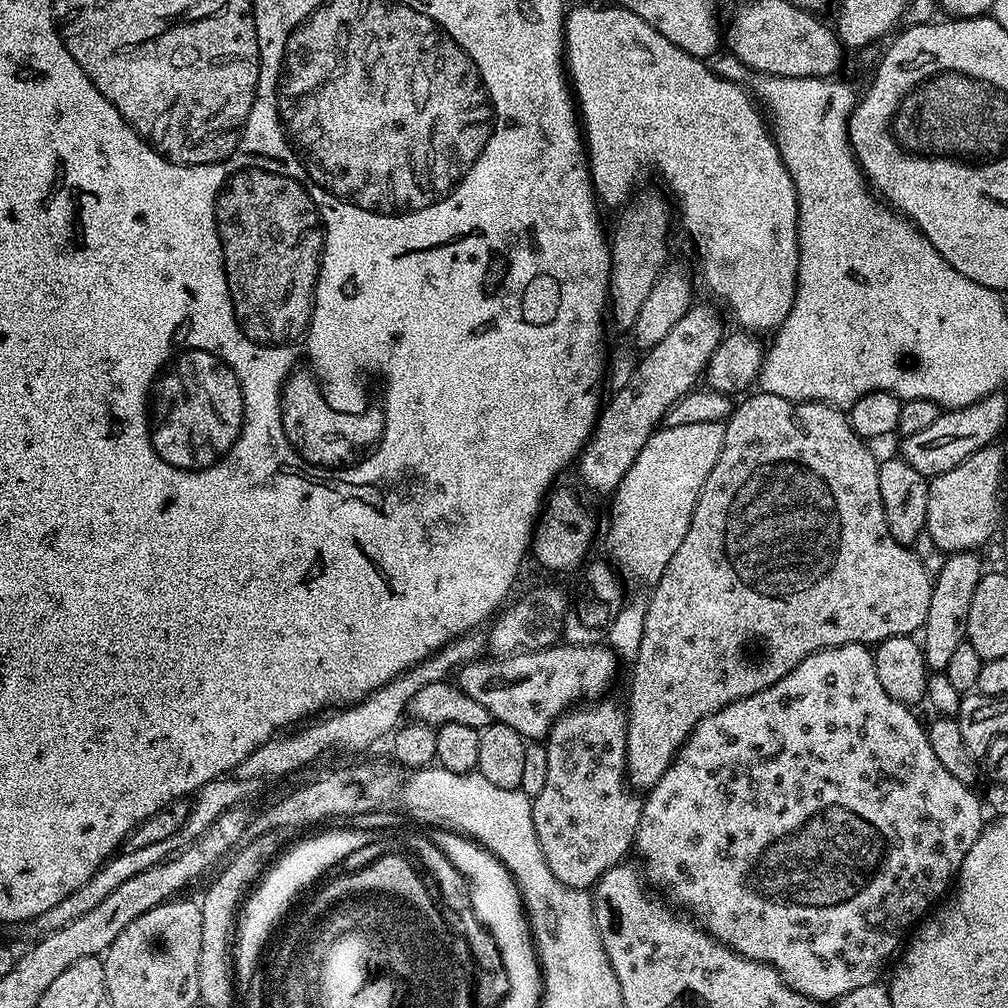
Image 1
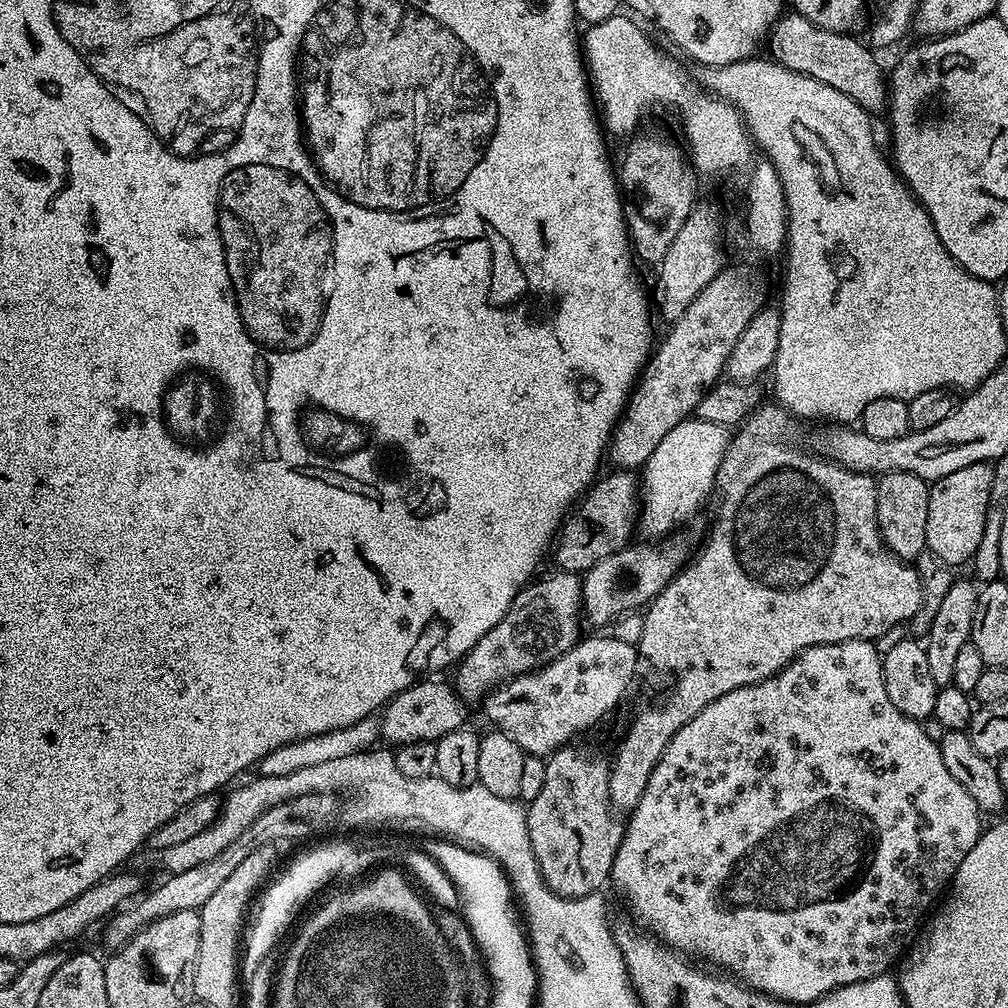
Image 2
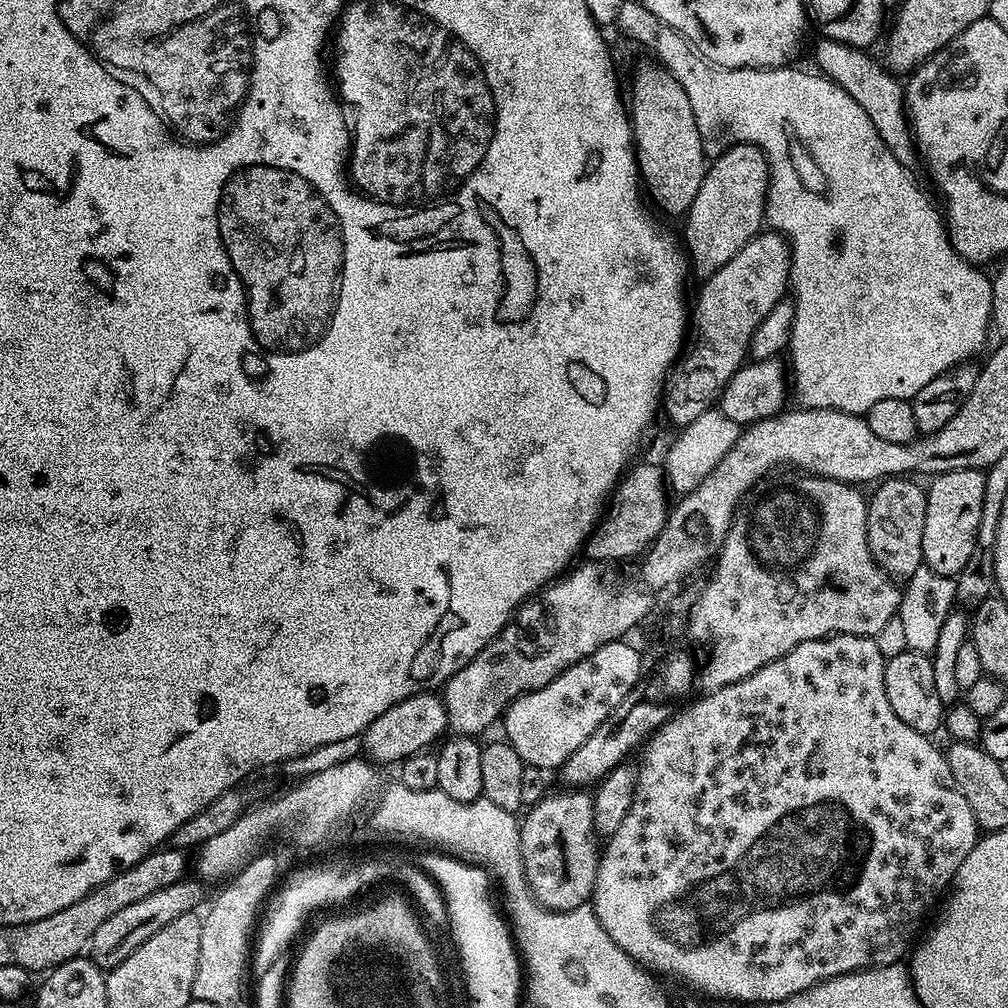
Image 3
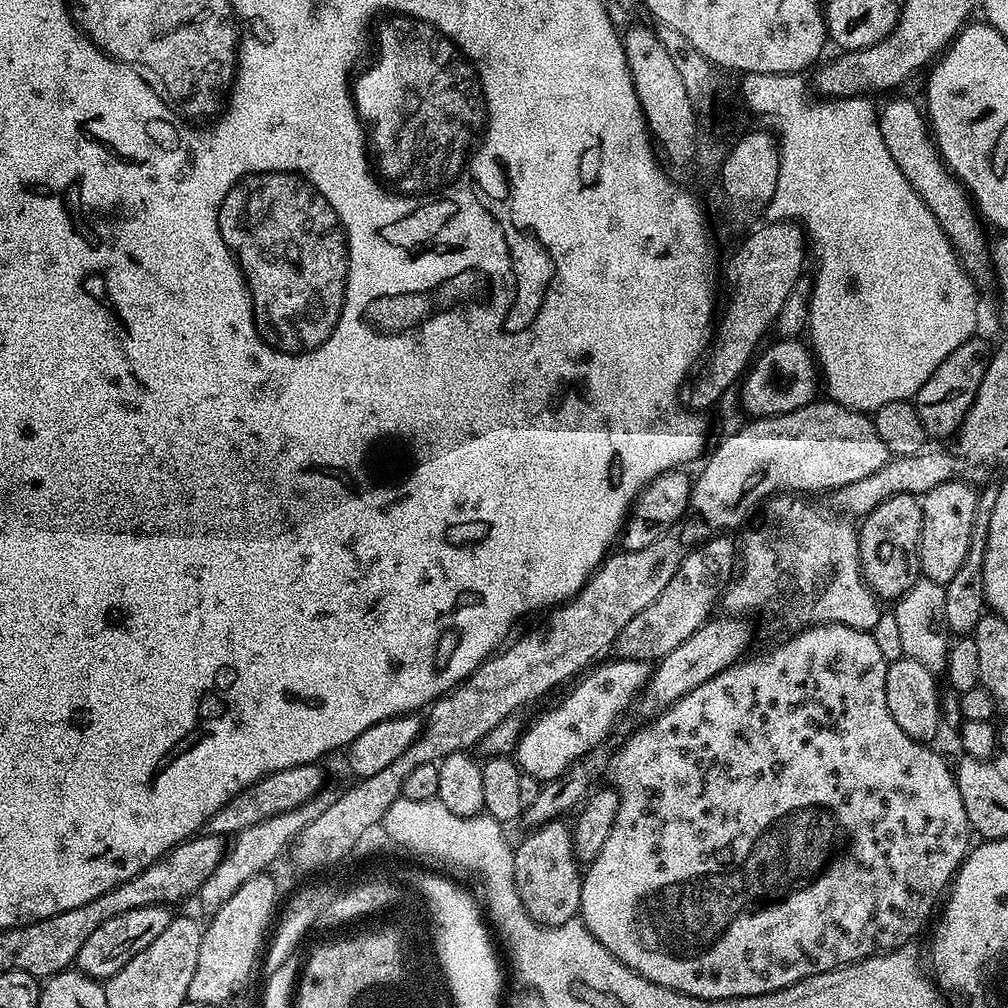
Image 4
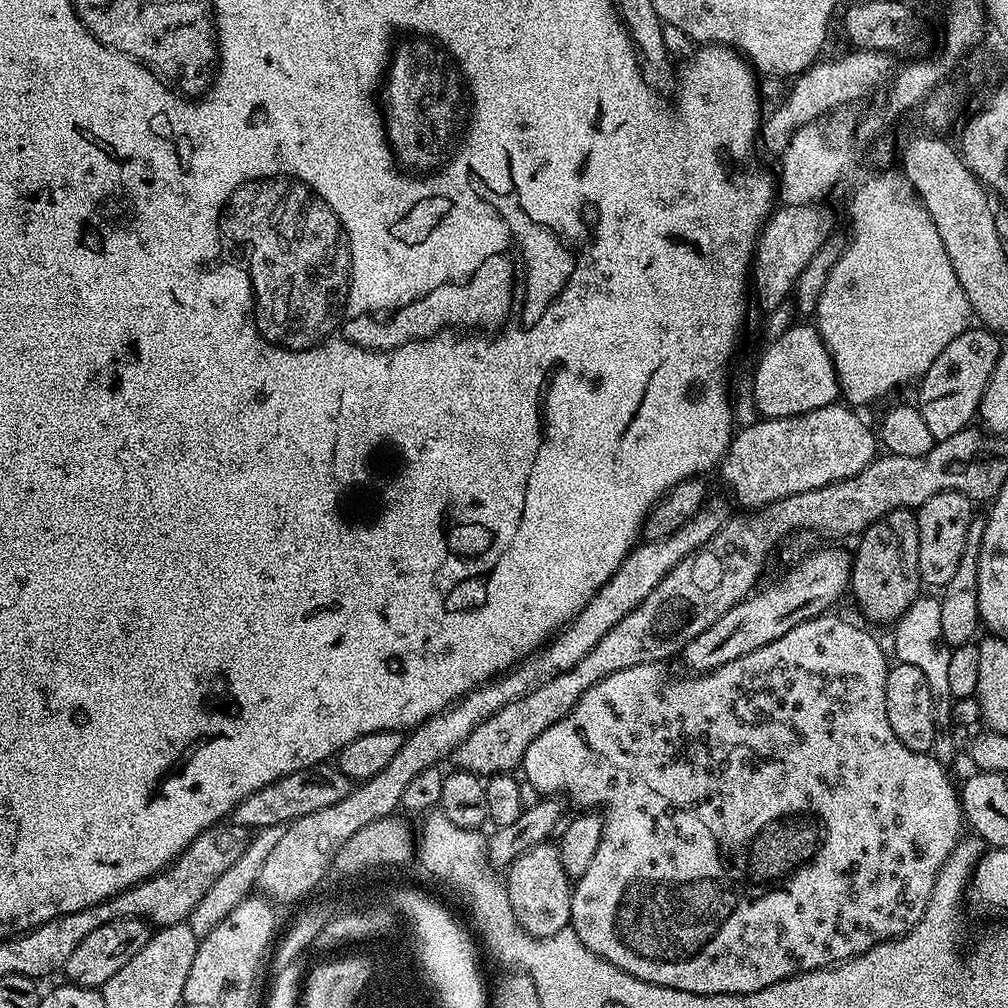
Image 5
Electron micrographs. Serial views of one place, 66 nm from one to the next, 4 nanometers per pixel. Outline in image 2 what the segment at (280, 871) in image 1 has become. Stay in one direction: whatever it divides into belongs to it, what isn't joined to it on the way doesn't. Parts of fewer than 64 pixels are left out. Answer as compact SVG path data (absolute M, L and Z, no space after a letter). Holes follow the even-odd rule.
M328 844L314 848L300 855L280 876L271 881L259 897L260 904L250 930L246 936L241 959L241 975L248 979L259 975L263 968L261 963L273 950L278 940L285 934L302 906L318 891L326 887L338 877L361 877L360 868L368 864L368 860L358 860L354 854L357 845Z

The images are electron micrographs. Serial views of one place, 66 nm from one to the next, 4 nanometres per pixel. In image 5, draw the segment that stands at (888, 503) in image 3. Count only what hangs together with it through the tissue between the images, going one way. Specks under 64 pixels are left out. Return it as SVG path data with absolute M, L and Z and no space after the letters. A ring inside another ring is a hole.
M899 508L890 510L882 518L878 518L859 533L860 545L854 548L852 557L852 579L850 581L850 596L856 599L858 607L864 611L864 616L868 620L873 620L876 624L888 624L898 621L906 610L916 601L916 597L921 595L922 581L918 570L918 522L916 513L911 508Z

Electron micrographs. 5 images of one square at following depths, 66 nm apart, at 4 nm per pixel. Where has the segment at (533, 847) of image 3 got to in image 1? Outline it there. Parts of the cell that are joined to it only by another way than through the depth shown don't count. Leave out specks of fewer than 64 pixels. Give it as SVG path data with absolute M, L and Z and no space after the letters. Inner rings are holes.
M597 698L591 702L581 703L579 706L573 707L571 710L559 716L557 720L553 720L552 727L549 728L546 737L546 747L548 753L546 759L550 761L546 769L546 783L542 785L542 794L534 797L532 802L532 813L534 814L534 830L538 842L542 846L542 854L546 858L546 866L550 866L550 870L554 873L554 878L558 878L558 882L562 882L571 888L591 889L598 882L598 878L602 878L602 874L606 874L606 870L610 870L616 864L621 863L625 859L627 852L633 851L636 835L638 834L638 822L642 818L642 810L644 809L643 799L630 787L626 779L626 736L628 734L628 713L625 705L620 704L616 700L608 700L609 698Z

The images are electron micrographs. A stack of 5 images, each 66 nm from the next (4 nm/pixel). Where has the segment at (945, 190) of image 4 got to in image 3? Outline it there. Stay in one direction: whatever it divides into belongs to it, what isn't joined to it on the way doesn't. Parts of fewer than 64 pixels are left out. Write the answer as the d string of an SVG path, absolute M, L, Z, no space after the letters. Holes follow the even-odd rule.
M823 38L817 41L815 67L842 90L846 90L846 94L850 94L850 98L854 98L862 110L866 110L870 122L874 122L874 130L878 130L878 138L886 142L890 154L894 154L900 164L912 166L912 163L917 163L918 153L904 106L904 84L896 81L899 79L879 59L876 61L868 56L872 54L865 49Z

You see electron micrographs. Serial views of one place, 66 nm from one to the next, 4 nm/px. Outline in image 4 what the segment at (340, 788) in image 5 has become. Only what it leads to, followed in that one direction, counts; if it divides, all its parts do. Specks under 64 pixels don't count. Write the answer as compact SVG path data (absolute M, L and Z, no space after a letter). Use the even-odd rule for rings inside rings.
M319 763L303 764L286 770L278 770L269 776L255 780L250 786L243 788L230 802L226 802L206 825L211 835L221 838L235 837L236 833L256 826L258 822L266 822L266 818L274 818L278 814L286 814L295 808L301 808L309 800L317 799L324 788L324 772Z

